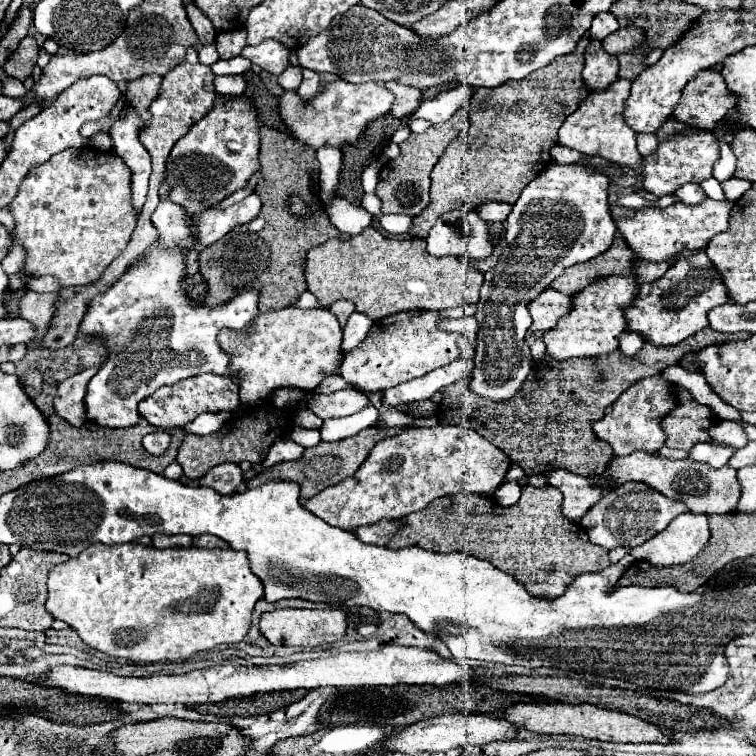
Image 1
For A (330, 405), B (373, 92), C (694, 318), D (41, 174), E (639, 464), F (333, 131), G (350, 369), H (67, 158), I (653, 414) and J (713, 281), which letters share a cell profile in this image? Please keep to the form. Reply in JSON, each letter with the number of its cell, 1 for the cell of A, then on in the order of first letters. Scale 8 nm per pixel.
{"A":1,"B":2,"C":3,"D":4,"E":5,"F":2,"G":6,"H":4,"I":7,"J":3}

